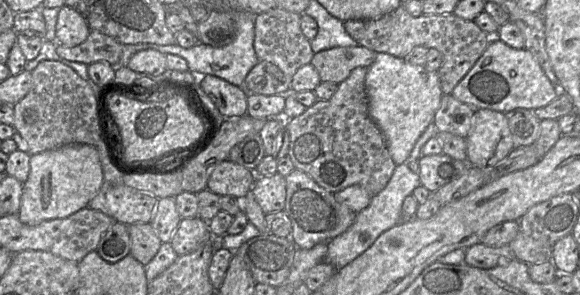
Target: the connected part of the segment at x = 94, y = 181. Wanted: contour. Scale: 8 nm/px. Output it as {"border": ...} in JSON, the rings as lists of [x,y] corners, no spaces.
{"border":[[[69,144],[31,155],[30,172],[23,183],[19,220],[35,226],[47,220],[66,218],[88,207],[103,184],[99,152],[89,144]]]}

